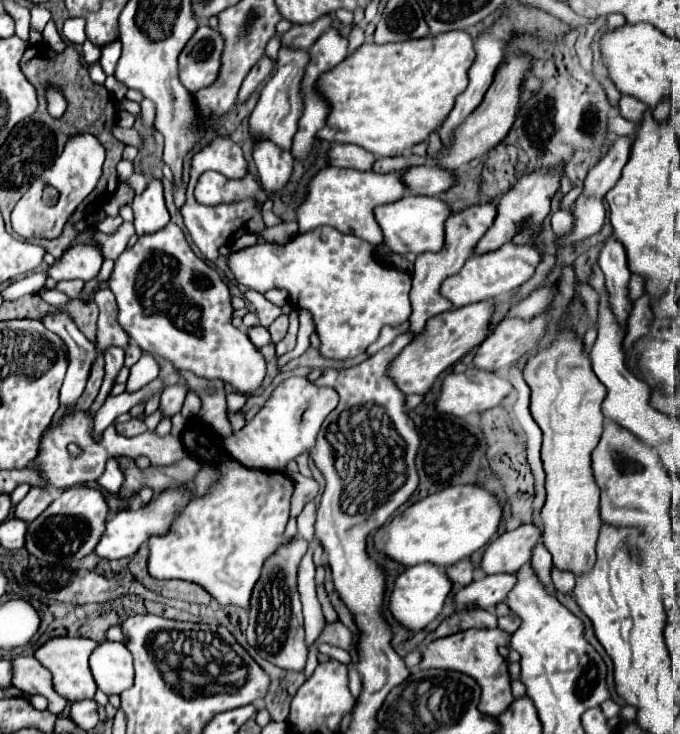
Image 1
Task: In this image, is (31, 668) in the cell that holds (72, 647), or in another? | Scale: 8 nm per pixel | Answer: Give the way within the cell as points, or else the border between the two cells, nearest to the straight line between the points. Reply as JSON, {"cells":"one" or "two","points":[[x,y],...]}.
{"cells":"two","points":[[32,653],[47,670],[51,671],[53,686],[68,701]]}

